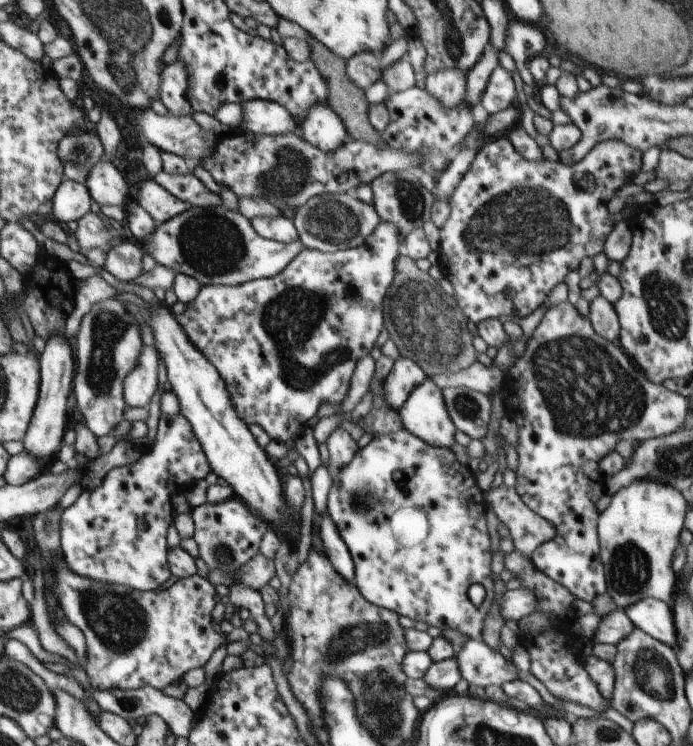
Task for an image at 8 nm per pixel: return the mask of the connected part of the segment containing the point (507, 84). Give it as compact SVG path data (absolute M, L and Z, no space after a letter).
M498 66L492 72L488 84L480 97L480 104L490 115L507 109L516 103L516 87L514 75Z

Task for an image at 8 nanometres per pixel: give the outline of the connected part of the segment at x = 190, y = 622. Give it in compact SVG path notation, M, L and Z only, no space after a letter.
M62 558L55 561L53 579L55 586L51 591L59 598L59 611L68 622L78 626L85 636L88 663L84 669L90 684L96 689L130 690L146 685L164 689L168 684L182 681L188 671L204 668L214 650L227 644L227 633L216 627L212 618L213 606L218 601L216 587L198 573L174 580L162 590L139 591L74 574Z

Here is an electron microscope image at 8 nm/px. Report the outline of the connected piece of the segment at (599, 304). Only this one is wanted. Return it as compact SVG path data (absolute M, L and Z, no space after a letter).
M602 295L595 297L589 304L589 319L594 330L606 340L617 342L621 326L615 306Z

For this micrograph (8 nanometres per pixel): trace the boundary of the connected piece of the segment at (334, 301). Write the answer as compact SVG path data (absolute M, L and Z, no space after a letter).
M381 221L372 234L366 237L364 244L349 249L339 250L335 253L308 249L304 247L296 258L292 259L286 268L274 277L254 279L239 285L204 285L192 305L177 316L180 326L194 343L199 351L216 367L222 380L225 382L232 406L237 410L238 416L248 426L260 425L271 440L286 443L296 440L300 430L306 426L306 421L318 414L322 405L336 407L346 398L350 390L350 383L357 369L357 362L370 355L374 348L376 338L384 328L383 302L388 295L388 289L395 277L395 262L403 254L403 238L396 223Z

